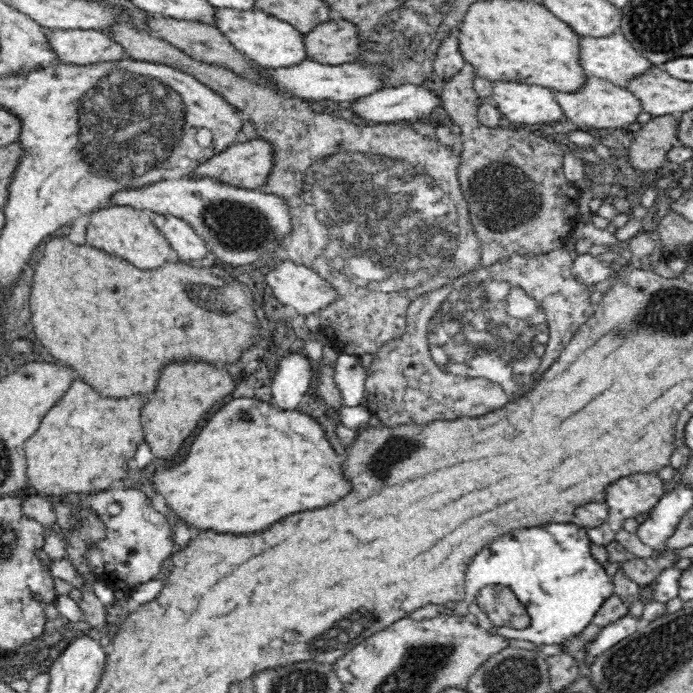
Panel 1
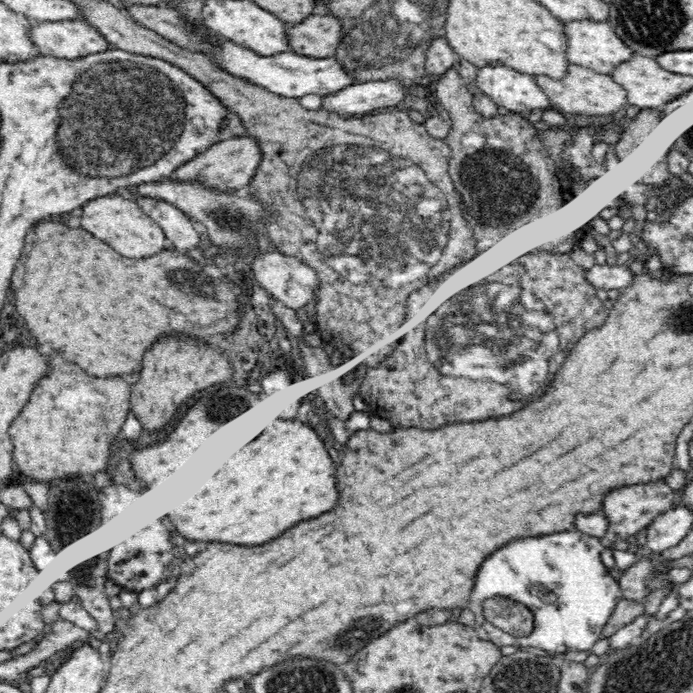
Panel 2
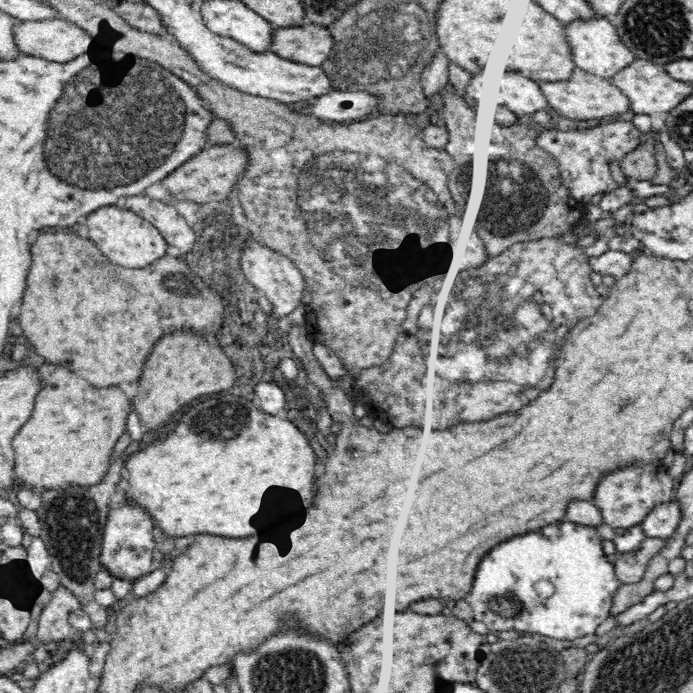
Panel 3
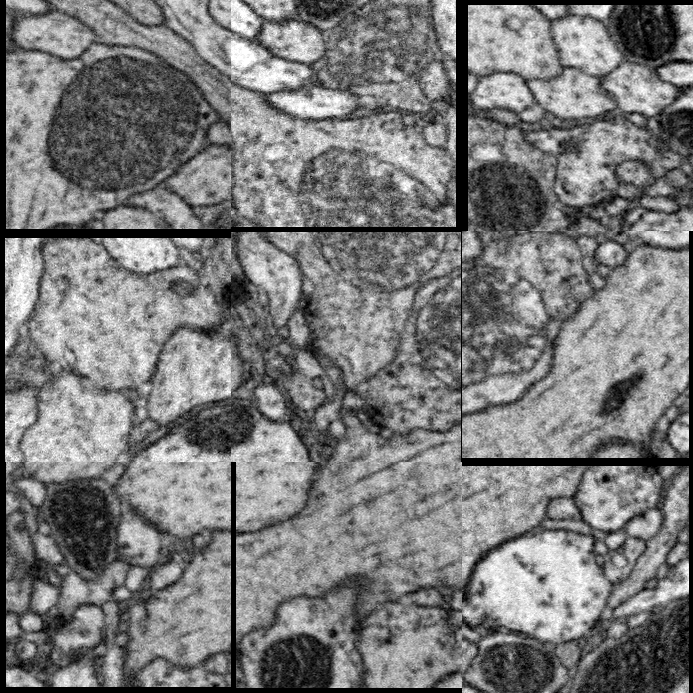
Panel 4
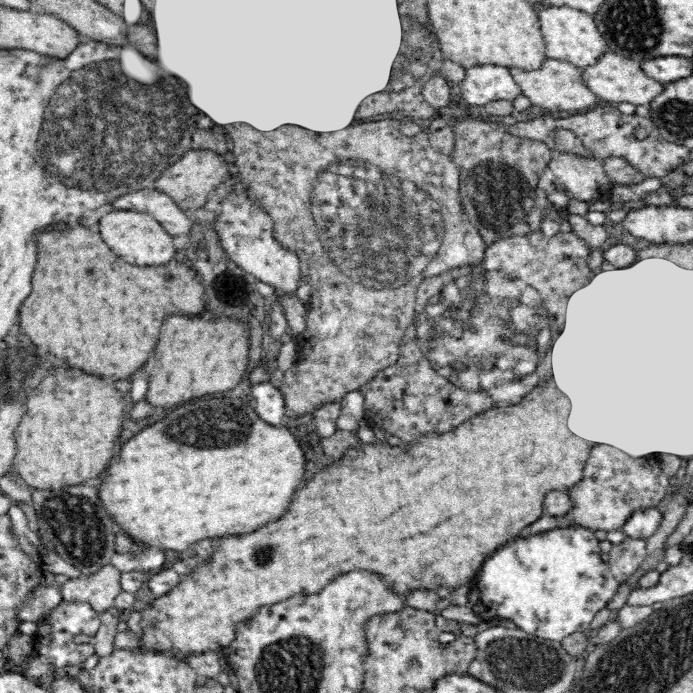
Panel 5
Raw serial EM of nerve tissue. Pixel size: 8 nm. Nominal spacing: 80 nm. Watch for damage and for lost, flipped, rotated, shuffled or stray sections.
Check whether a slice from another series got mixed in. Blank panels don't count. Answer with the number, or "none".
none

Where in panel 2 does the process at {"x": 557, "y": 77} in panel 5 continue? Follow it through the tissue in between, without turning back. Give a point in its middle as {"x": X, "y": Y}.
{"x": 583, "y": 91}

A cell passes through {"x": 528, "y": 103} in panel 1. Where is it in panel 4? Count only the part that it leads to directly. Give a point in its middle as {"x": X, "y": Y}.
{"x": 510, "y": 92}

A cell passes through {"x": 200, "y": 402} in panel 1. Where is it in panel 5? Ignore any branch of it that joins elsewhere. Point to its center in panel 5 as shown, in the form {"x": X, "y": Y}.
{"x": 203, "y": 356}

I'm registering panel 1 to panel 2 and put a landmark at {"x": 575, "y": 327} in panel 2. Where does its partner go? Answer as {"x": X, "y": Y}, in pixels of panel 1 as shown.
{"x": 568, "y": 317}

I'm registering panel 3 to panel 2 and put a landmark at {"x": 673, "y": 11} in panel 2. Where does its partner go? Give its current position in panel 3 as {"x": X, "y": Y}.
{"x": 685, "y": 19}

